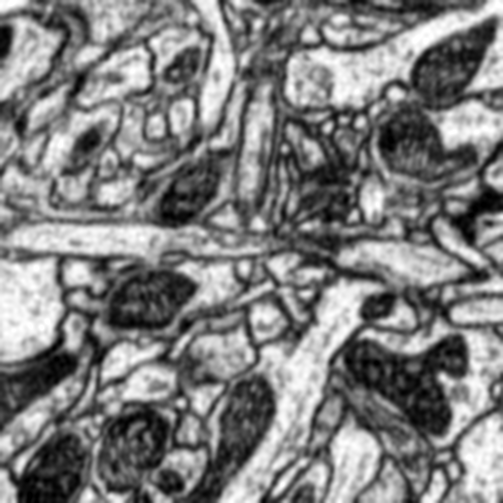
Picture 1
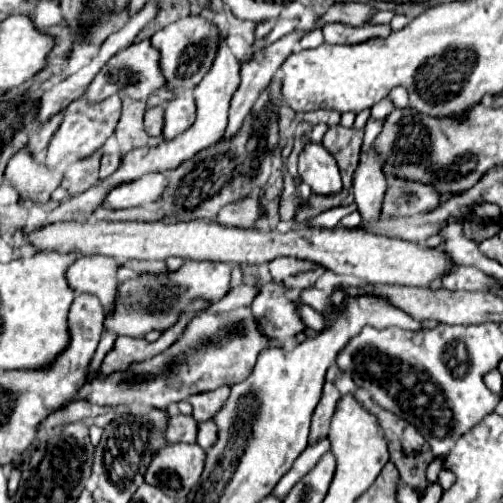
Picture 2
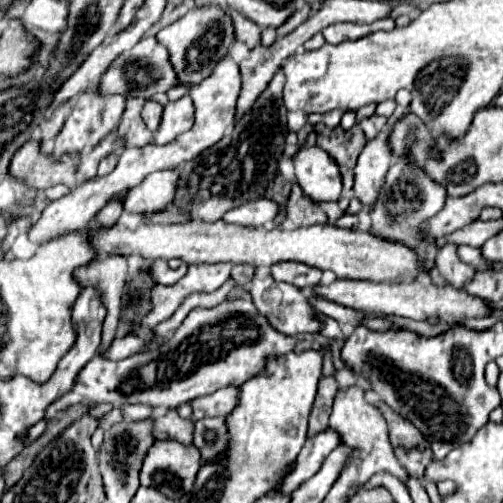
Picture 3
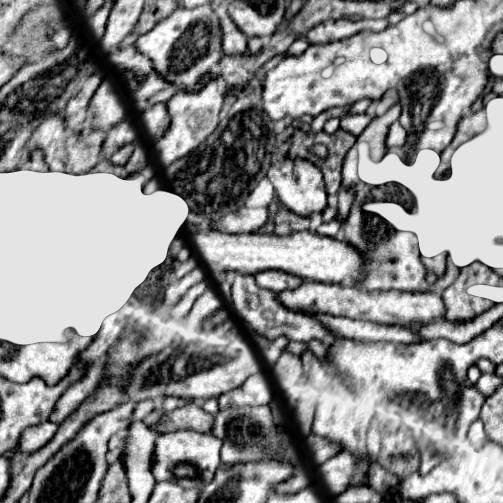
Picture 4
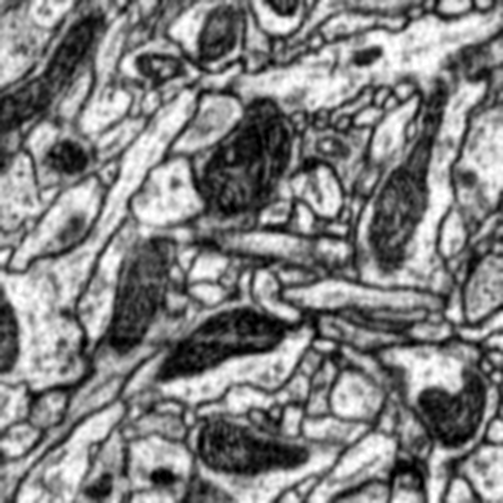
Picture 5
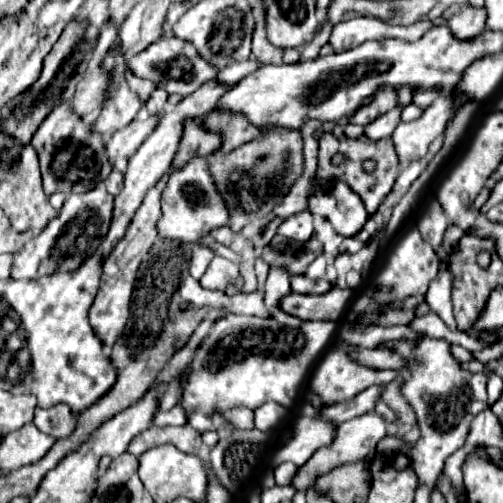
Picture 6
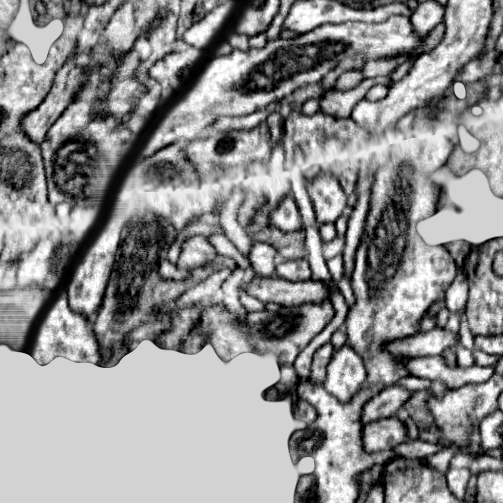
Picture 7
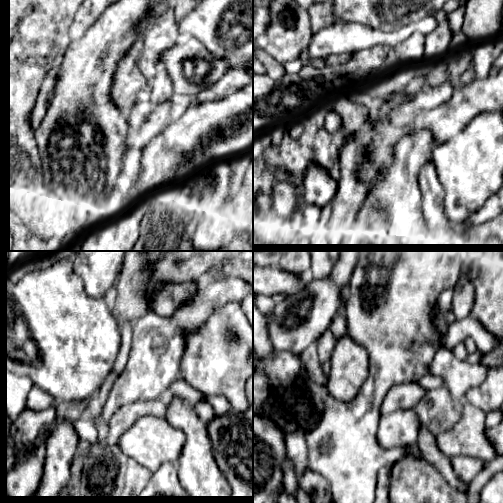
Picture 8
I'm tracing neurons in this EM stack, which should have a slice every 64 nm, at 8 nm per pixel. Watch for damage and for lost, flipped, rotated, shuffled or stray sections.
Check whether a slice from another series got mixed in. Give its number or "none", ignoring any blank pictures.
none

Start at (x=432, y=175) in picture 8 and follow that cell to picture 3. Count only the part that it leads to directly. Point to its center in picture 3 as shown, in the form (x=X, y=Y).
(x=458, y=274)

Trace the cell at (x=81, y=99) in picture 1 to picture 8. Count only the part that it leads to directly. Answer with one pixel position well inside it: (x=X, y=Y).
(x=191, y=68)

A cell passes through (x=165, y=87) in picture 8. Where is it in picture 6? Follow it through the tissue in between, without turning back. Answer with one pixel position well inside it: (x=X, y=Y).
(x=156, y=106)

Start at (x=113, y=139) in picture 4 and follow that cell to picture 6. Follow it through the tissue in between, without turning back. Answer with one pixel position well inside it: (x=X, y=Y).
(x=125, y=143)

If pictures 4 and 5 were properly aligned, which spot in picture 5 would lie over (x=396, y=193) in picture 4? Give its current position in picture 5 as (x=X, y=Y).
(x=411, y=189)

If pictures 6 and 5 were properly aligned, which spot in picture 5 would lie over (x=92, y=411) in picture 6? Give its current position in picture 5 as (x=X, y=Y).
(x=79, y=402)

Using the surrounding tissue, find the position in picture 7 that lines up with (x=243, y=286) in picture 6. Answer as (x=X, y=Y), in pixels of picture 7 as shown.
(x=224, y=269)

